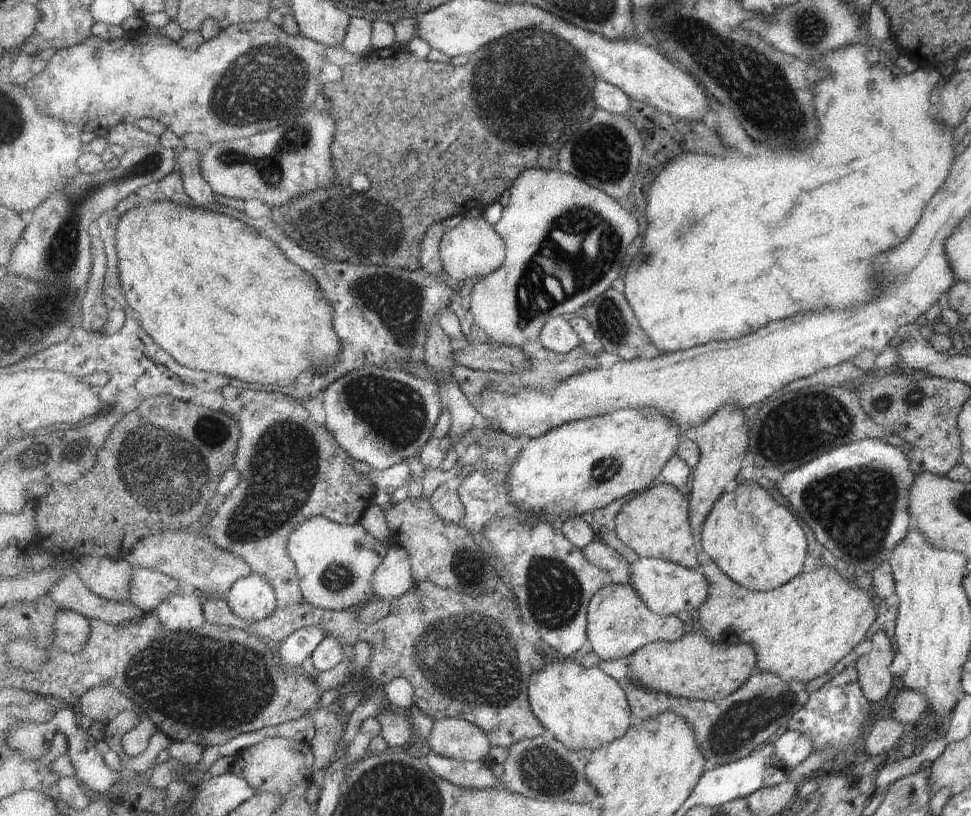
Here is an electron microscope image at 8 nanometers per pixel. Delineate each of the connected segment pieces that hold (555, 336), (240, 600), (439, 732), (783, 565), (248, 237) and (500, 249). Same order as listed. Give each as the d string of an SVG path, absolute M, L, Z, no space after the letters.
M567 316L552 318L541 332L541 342L554 352L568 354L576 350L583 340Z
M253 572L236 582L227 596L228 604L246 622L260 622L270 618L279 608L275 586L263 574Z
M454 717L436 721L424 744L426 752L468 762L488 759L493 746L487 731L469 720Z
M756 482L742 484L736 490L724 493L715 502L710 516L704 522L700 539L700 550L710 556L712 563L728 578L753 591L769 591L790 582L803 572L802 566L807 555L806 534L796 516L786 506L778 504L770 492Z
M169 199L145 201L142 206L132 208L124 214L122 222L118 224L118 246L116 248L118 248L118 256L120 256L120 280L125 285L126 298L131 307L137 315L138 312L142 314L138 317L140 320L144 320L143 325L146 326L146 330L184 366L232 376L232 378L238 378L247 383L273 384L281 388L297 384L297 380L300 380L302 374L310 374L310 372L315 376L326 374L332 366L336 366L338 358L342 356L344 345L336 330L336 307L328 295L324 294L320 283L316 282L316 276L312 276L303 267L292 262L292 259L287 257L278 244L274 244L272 240L262 236L257 228L220 212L218 208L189 207Z
M483 216L465 219L444 237L441 244L441 256L447 277L468 280L477 276L480 279L498 272L508 260L508 246L504 236Z

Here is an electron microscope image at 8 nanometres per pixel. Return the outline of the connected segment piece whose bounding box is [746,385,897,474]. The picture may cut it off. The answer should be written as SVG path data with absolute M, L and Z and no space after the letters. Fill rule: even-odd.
M812 385L796 392L775 395L763 401L756 414L748 419L746 428L750 436L748 452L754 456L755 465L776 468L782 474L792 472L810 460L844 444L862 439L882 439L897 429L876 424L864 412L852 386L832 387ZM786 404L786 422L784 422ZM814 404L814 406L812 406Z

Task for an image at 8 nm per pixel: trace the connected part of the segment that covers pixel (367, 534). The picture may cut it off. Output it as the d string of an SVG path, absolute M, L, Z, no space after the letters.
M326 517L312 518L292 536L294 538L288 544L288 550L299 566L301 587L308 602L329 611L343 611L359 609L379 600L375 592L375 576L390 552L391 542L382 542L362 523L343 525Z

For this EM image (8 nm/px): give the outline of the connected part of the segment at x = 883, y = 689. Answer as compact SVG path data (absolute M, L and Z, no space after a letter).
M878 630L871 641L871 652L858 658L853 665L858 672L859 685L864 696L874 705L883 702L890 688L897 684L890 672L890 664L894 663L896 654L884 630Z

